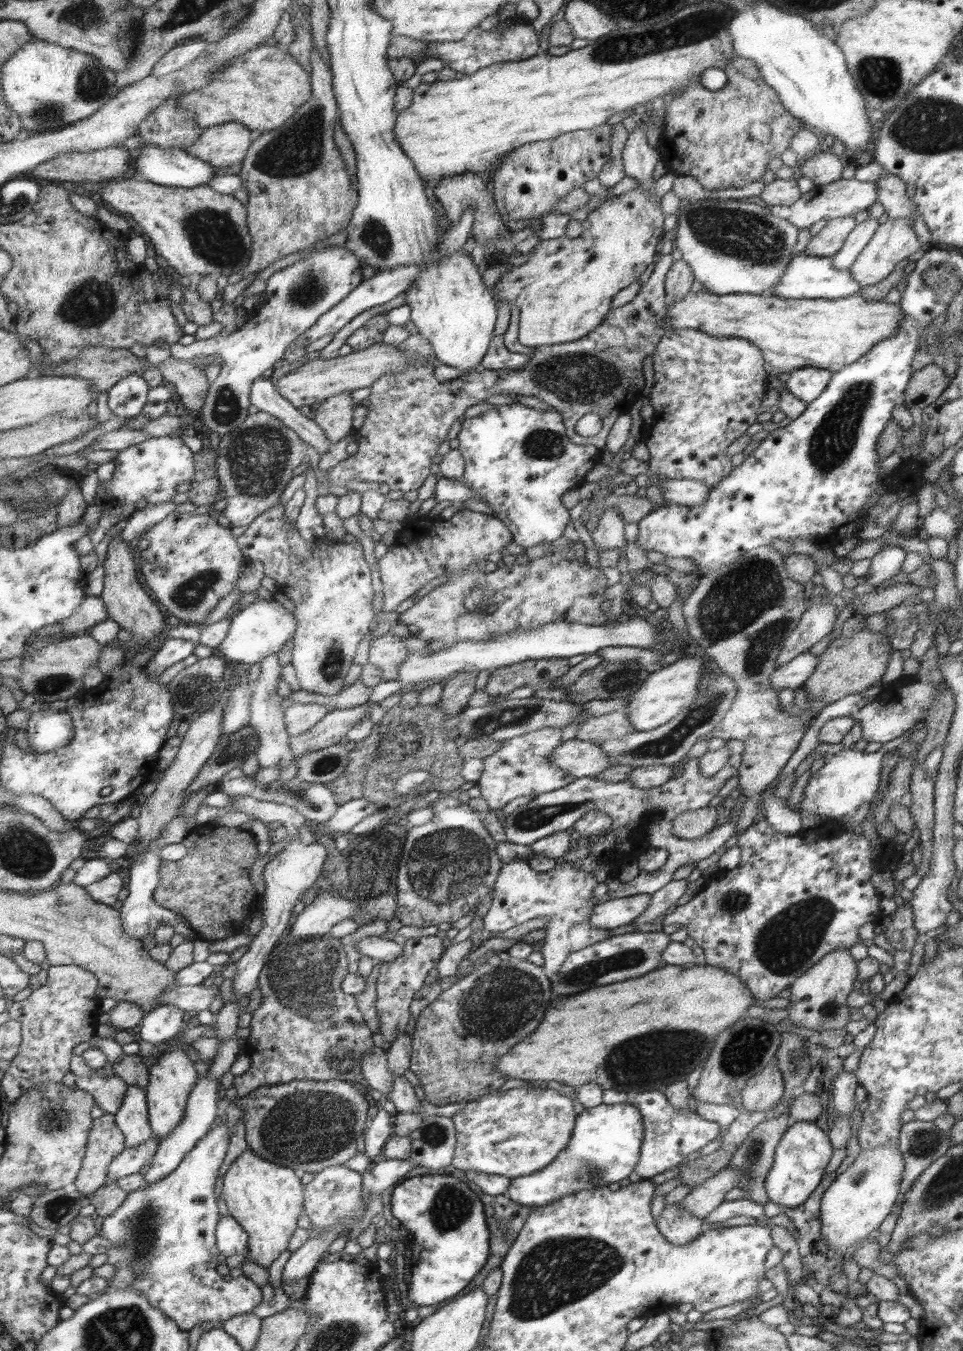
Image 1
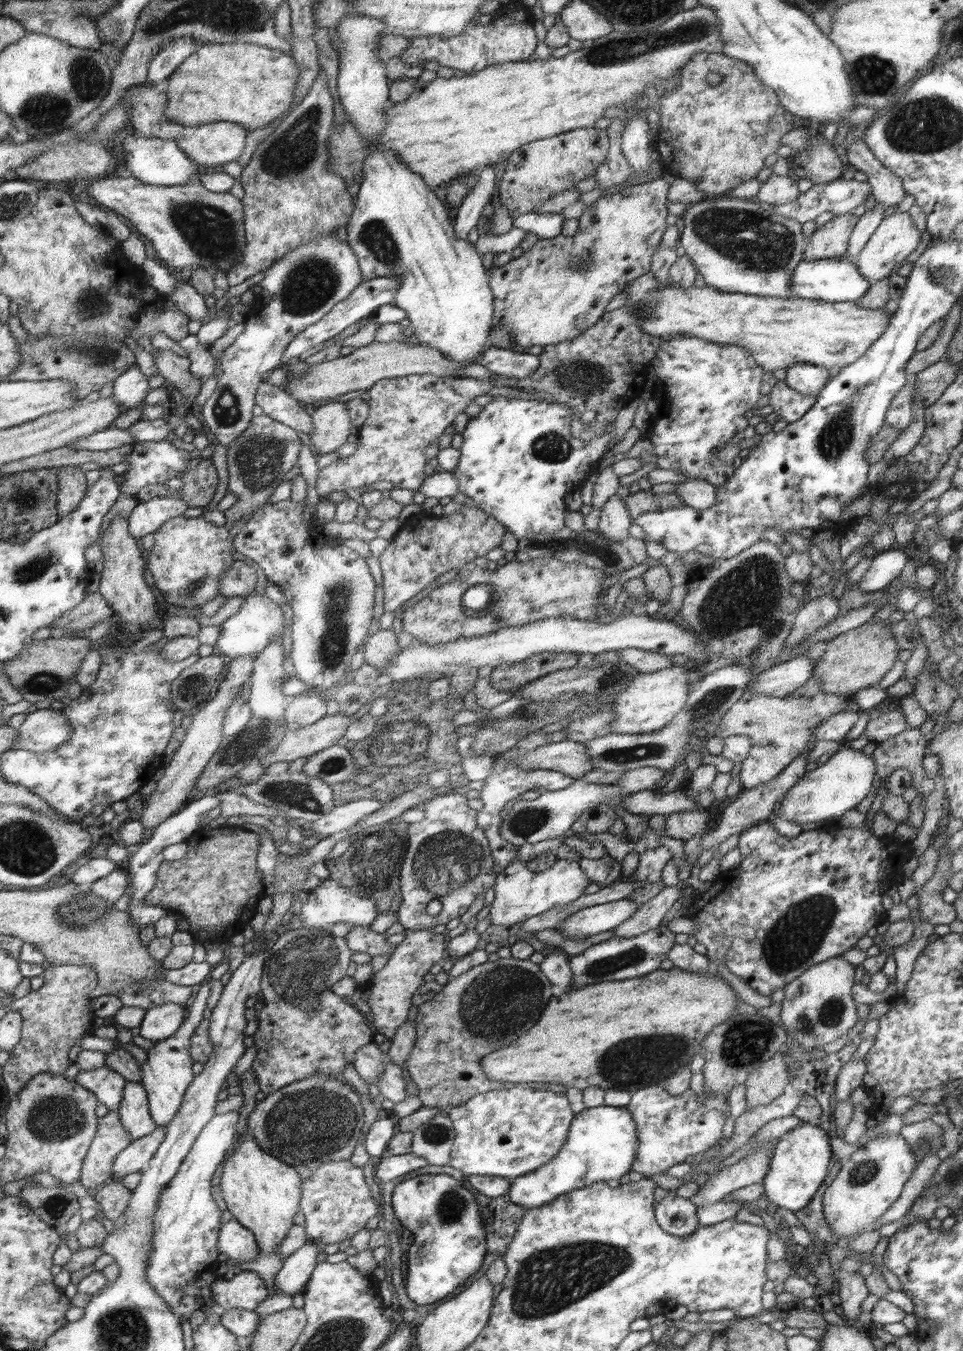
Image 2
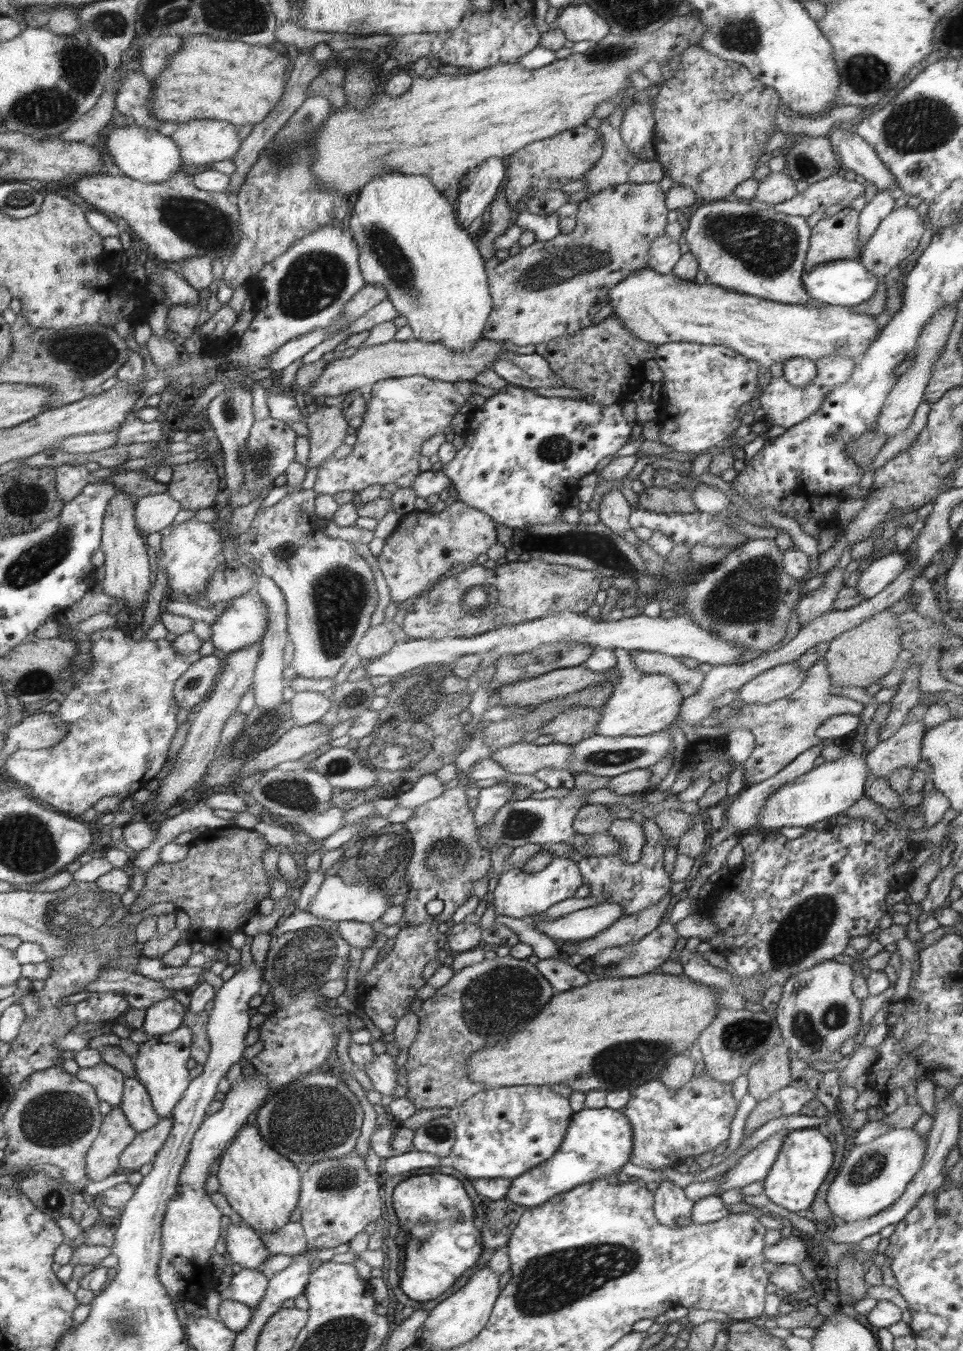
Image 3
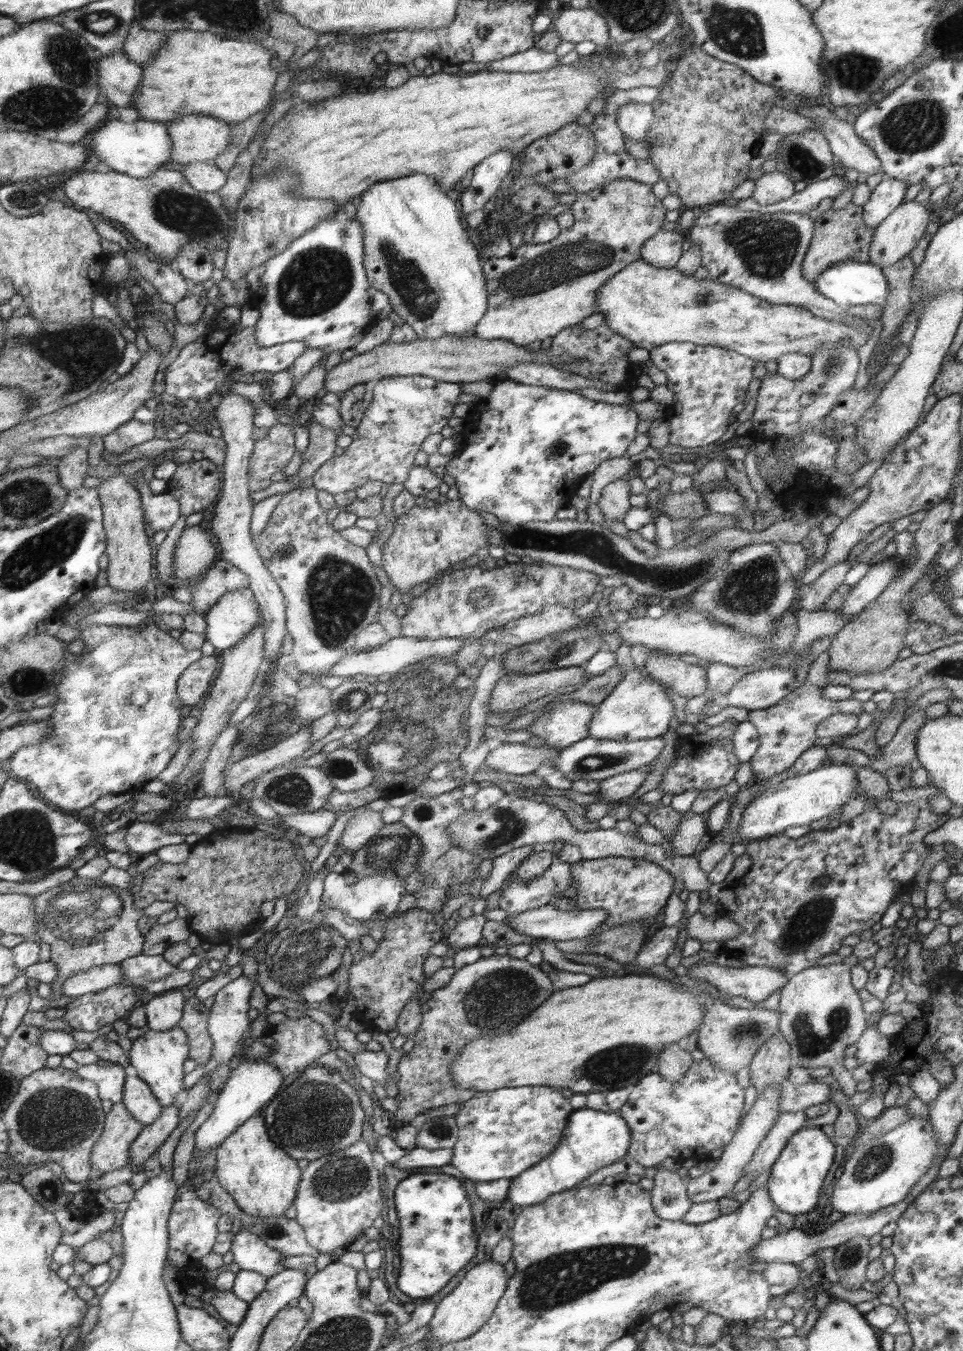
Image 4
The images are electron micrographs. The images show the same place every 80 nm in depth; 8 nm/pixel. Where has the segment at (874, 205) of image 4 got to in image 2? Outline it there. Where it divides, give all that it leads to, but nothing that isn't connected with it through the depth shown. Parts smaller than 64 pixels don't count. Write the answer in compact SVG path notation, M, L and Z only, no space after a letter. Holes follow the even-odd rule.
M880 202L876 205L875 209L866 209L862 217L857 220L857 224L849 236L848 248L846 256L842 256L845 262L857 263L857 260L866 246L866 243L872 238L874 231L884 218L885 206Z

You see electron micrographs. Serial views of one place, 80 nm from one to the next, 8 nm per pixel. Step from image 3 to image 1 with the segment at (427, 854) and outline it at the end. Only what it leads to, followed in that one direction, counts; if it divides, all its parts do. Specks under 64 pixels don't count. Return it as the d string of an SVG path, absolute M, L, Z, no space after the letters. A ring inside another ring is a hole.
M441 796L433 803L434 816L430 822L422 826L409 826L409 836L402 853L402 870L398 870L398 902L402 902L402 910L398 910L398 918L403 925L434 926L442 922L457 921L466 916L477 906L484 896L494 894L496 878L503 866L497 853L497 842L492 839L484 827L484 814L472 809L456 798Z

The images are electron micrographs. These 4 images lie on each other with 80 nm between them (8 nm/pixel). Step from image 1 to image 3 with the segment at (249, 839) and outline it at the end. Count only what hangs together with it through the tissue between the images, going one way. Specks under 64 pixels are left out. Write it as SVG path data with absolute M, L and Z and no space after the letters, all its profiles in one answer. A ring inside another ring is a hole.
M236 825L215 828L214 831L206 830L204 834L191 840L186 858L175 863L160 862L146 872L145 885L129 910L135 913L160 902L175 904L177 910L183 910L190 917L190 940L193 940L196 946L200 940L200 947L201 942L206 942L206 945L214 944L219 948L234 938L234 934L238 934L239 930L246 930L246 926L250 926L250 918L259 914L262 902L269 898L271 888L268 883L272 874L269 874L264 866L264 854L270 847L282 851L281 847L269 846L264 835L254 829L244 829Z

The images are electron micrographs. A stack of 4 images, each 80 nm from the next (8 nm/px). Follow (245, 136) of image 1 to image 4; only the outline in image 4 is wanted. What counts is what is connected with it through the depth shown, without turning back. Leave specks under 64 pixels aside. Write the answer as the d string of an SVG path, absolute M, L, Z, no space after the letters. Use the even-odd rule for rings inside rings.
M192 114L167 122L167 126L173 142L171 162L208 162L218 158L229 147L230 126L221 119Z

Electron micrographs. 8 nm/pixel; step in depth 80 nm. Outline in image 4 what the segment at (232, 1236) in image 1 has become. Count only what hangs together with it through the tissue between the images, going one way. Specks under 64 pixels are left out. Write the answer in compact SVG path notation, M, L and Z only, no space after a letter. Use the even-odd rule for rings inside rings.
M240 1230L240 1232L233 1234L231 1251L233 1254L233 1261L239 1264L242 1275L248 1271L260 1273L267 1280L272 1276L277 1275L281 1270L284 1270L282 1259L285 1254L274 1250L272 1246L268 1246L257 1234L248 1232L248 1230Z

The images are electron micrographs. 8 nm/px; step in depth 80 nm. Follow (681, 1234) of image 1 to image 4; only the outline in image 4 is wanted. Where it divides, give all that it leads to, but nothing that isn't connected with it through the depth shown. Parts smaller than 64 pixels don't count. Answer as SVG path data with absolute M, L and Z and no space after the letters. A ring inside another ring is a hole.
M660 1165L655 1166L658 1168L653 1177L655 1185L649 1191L654 1212L664 1221L682 1222L693 1205L687 1195L687 1181L677 1171L662 1169Z

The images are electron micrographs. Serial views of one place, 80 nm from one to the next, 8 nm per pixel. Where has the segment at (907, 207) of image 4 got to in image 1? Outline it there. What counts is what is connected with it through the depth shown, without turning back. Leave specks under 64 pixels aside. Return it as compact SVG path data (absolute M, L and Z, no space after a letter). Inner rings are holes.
M889 218L876 229L870 242L854 262L850 269L851 275L854 280L859 282L862 289L874 286L894 271L902 260L909 258L910 254L914 254L918 250L922 250L922 244L920 244L912 225L909 224L909 220L907 218L897 218L896 220Z

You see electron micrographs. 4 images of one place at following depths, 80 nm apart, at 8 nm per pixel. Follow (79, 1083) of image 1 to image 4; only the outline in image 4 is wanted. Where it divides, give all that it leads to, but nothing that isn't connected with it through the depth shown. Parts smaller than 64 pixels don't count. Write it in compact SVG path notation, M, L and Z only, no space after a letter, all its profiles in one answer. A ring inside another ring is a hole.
M98 1059L98 1062L88 1066L78 1066L76 1075L82 1079L88 1079L98 1086L102 1100L109 1100L113 1104L124 1101L126 1073L125 1067L106 1060Z

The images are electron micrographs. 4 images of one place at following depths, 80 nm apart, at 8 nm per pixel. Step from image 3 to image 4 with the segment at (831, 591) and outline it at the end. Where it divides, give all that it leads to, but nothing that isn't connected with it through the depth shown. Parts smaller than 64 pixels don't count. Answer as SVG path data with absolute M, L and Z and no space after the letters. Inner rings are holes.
M847 559L831 566L822 576L819 576L810 584L810 590L804 594L799 604L801 610L820 611L824 607L824 603L830 599L830 595L844 584L844 576L851 566L852 562Z

